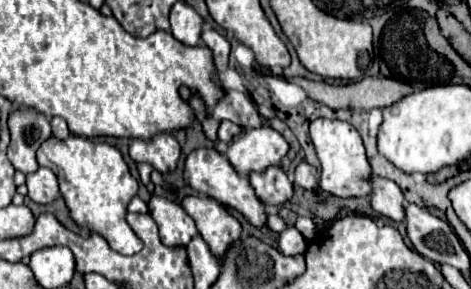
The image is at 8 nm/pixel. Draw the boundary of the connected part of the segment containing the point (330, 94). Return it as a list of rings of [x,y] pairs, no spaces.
[[[296,77],[294,79],[296,85],[300,85],[310,99],[318,101],[318,103],[324,103],[332,109],[374,109],[374,107],[388,107],[392,103],[396,103],[398,99],[402,99],[404,95],[410,95],[412,93],[412,87],[404,81],[398,81],[398,79],[388,79],[388,77],[364,77],[360,81],[354,81],[354,83],[346,83],[346,85],[330,85],[326,81],[308,81],[304,77]]]

